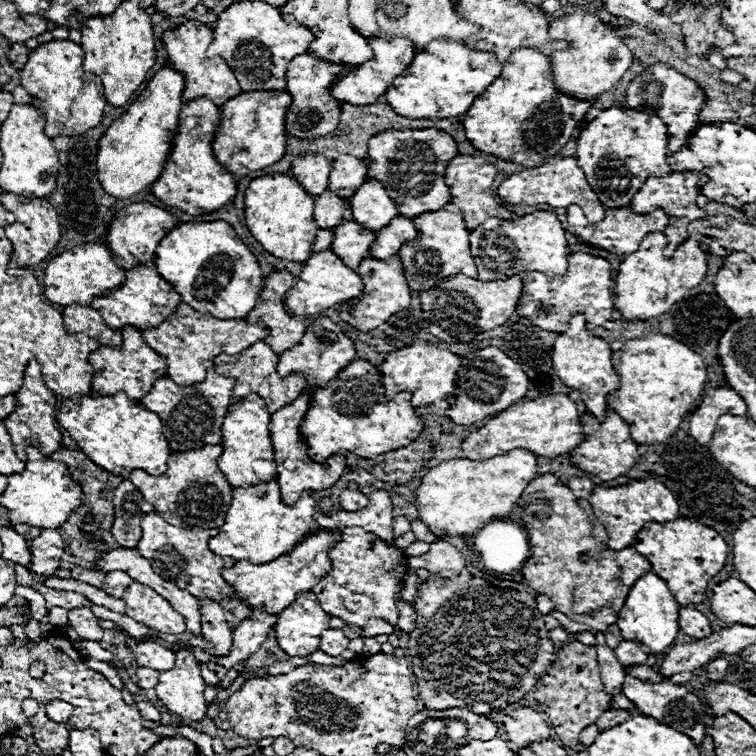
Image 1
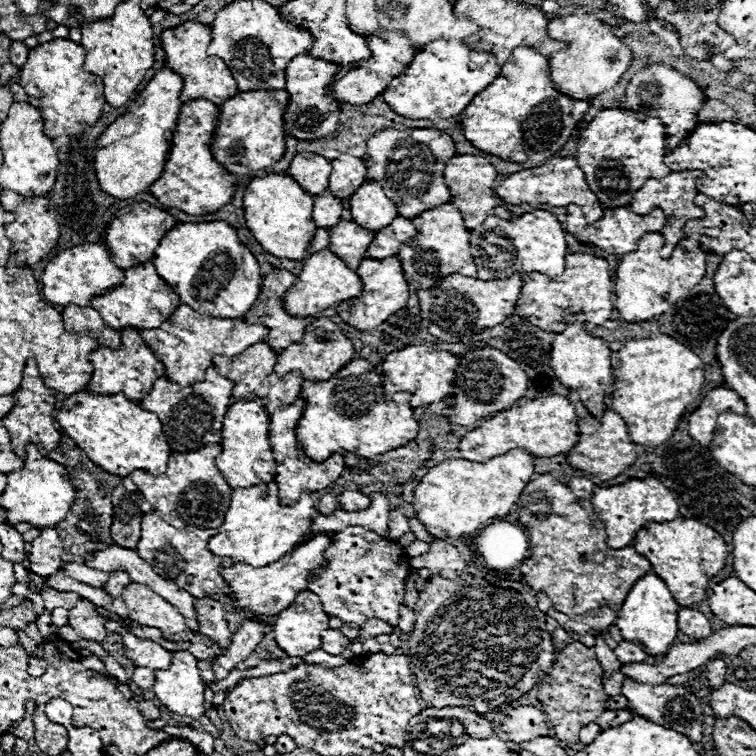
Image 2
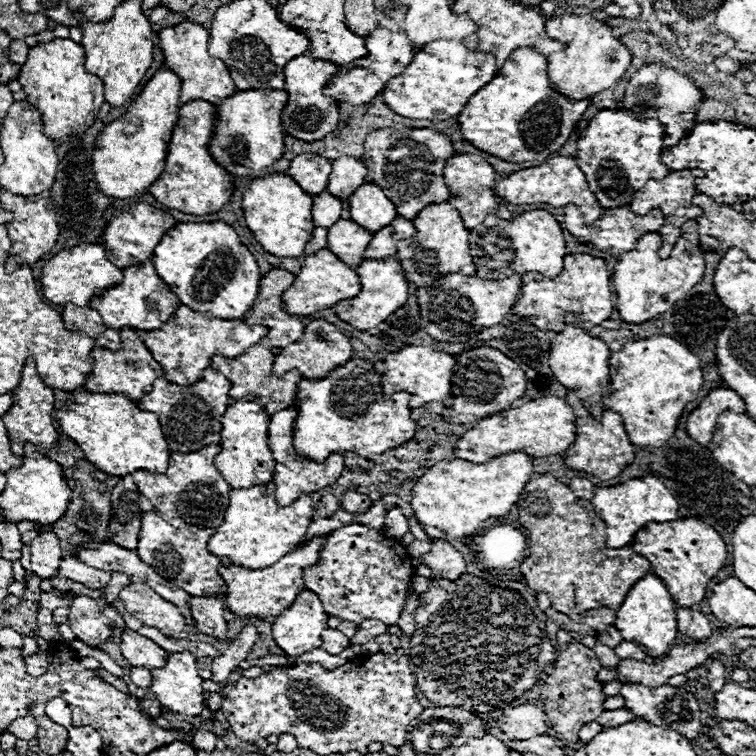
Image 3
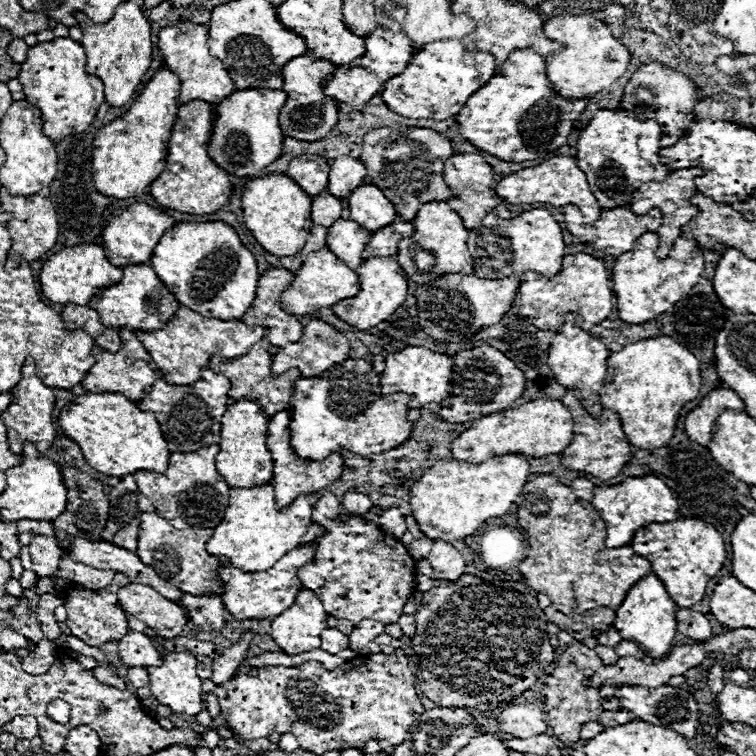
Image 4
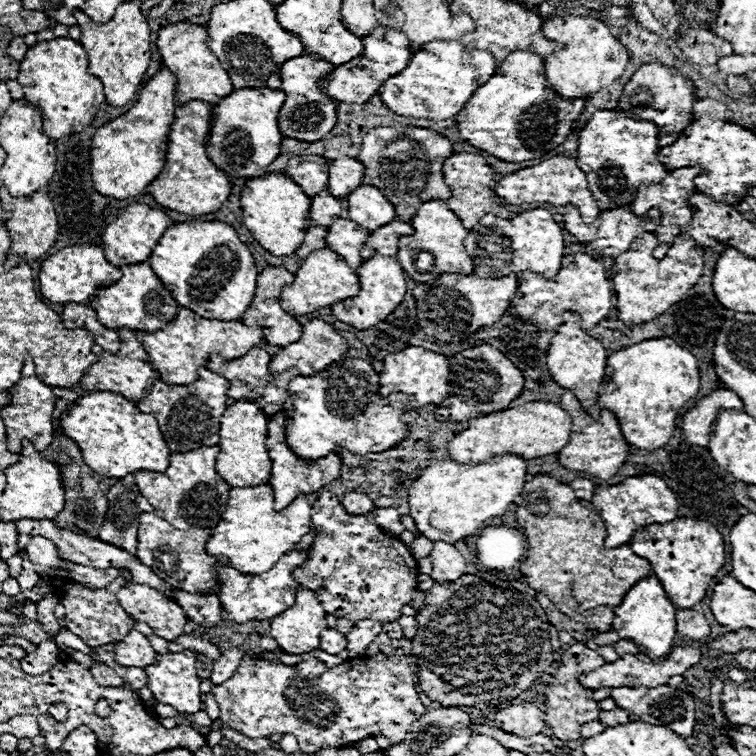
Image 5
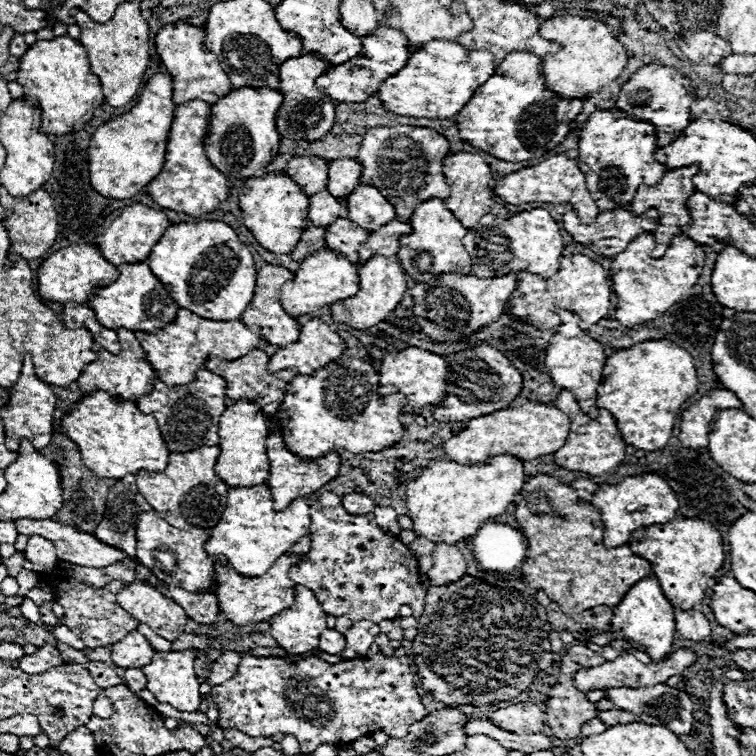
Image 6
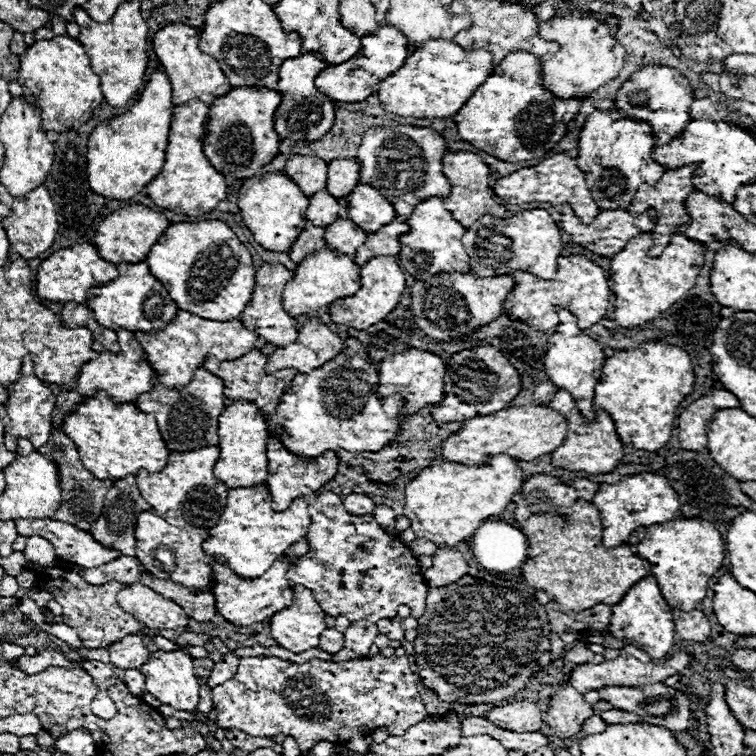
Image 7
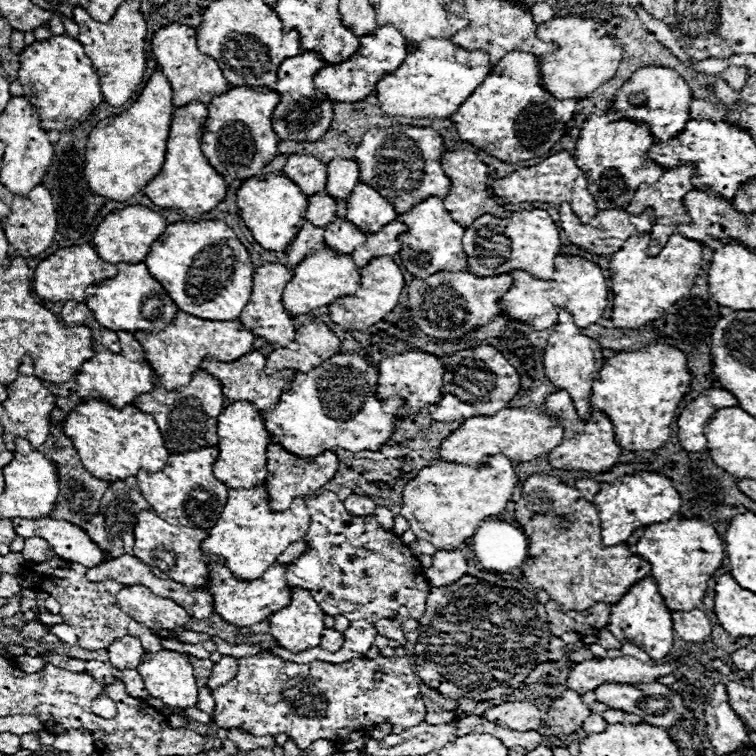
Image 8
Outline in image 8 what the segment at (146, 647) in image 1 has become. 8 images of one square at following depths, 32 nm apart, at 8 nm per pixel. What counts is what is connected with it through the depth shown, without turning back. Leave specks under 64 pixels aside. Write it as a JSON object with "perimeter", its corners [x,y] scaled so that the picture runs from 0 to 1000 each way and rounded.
{"perimeter":[[[161,841],[143,854],[143,873],[156,886],[180,884],[185,878],[188,865],[190,865],[190,857],[185,847],[177,841]]]}

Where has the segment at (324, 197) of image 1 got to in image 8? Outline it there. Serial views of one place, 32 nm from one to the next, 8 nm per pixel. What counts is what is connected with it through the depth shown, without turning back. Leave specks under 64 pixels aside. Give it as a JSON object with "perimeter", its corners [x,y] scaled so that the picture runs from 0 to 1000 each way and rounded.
{"perimeter":[[[431,251],[407,259],[407,272],[405,272],[402,288],[415,299],[429,302],[439,291],[444,291],[444,262],[439,262]]]}

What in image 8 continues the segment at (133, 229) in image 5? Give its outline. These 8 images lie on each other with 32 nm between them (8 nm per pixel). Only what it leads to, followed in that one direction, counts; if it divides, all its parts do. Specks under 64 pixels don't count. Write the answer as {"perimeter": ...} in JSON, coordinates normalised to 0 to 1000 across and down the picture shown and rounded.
{"perimeter":[[[183,270],[169,272],[164,278],[153,278],[148,283],[143,283],[140,291],[131,296],[130,304],[124,307],[124,315],[122,315],[124,331],[143,349],[156,349],[156,347],[180,349],[193,341],[201,320],[209,317],[209,312],[217,307],[220,299],[222,299],[222,294],[209,280],[201,280],[198,275],[183,272]]]}

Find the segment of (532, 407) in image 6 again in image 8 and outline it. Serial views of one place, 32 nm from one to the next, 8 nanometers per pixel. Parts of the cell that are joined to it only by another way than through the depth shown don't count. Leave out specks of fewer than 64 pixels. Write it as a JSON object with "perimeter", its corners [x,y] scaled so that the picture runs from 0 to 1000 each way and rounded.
{"perimeter":[[[667,540],[653,550],[630,550],[619,553],[608,561],[603,571],[598,571],[587,585],[582,585],[582,606],[587,611],[606,611],[630,616],[643,611],[646,603],[672,603],[677,614],[701,611],[743,585],[746,569],[738,556],[730,556],[720,542],[706,540]]]}

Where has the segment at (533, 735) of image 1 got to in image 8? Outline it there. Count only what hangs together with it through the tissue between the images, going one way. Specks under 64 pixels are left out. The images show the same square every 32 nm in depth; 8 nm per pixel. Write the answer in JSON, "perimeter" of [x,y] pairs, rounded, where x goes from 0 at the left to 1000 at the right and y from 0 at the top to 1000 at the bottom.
{"perimeter":[[[667,929],[661,934],[646,937],[638,947],[643,952],[651,952],[653,958],[683,963],[683,968],[712,966],[717,958],[714,939],[701,929]]]}

